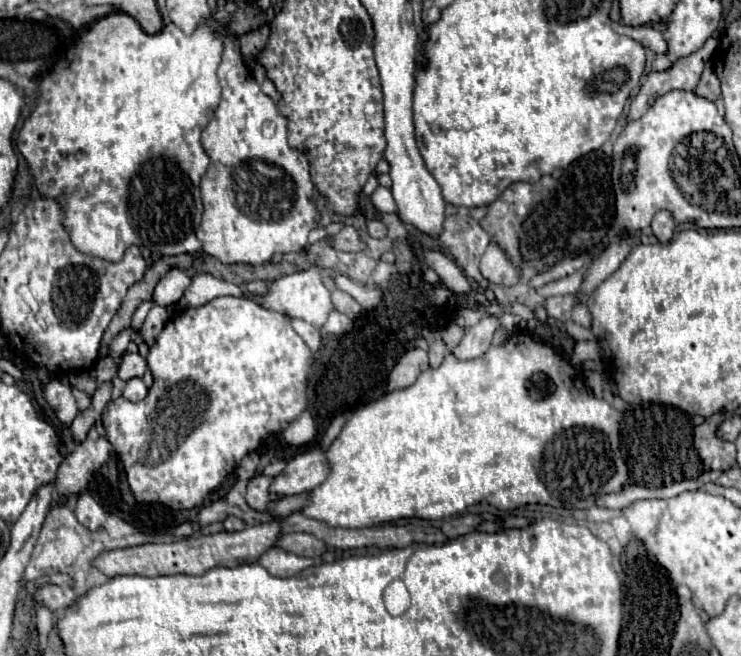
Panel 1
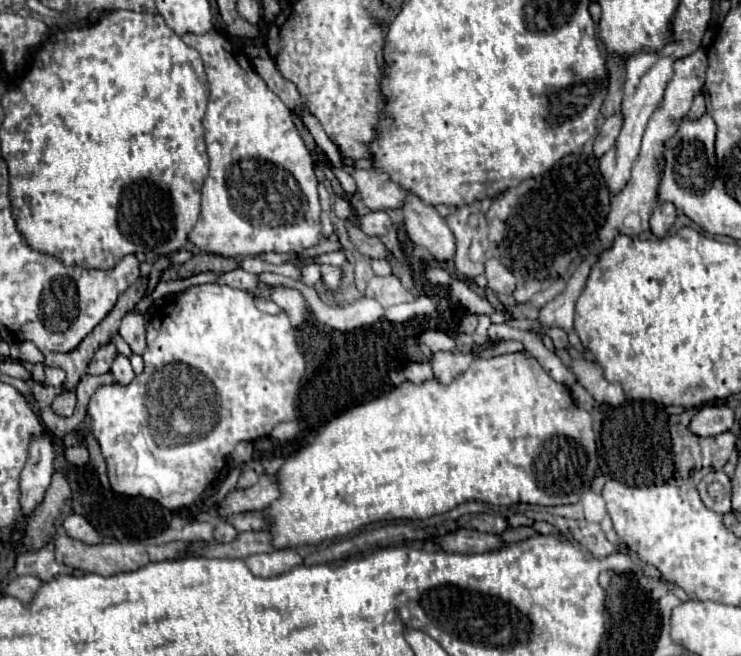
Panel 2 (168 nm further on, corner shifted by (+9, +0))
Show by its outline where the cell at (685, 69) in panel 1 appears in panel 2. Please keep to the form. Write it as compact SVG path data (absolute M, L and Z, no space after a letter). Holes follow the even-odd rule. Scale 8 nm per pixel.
M620 114L606 118L606 122L600 126L598 136L594 140L594 156L596 158L600 158L604 152L608 152L614 146L616 138L620 134L620 128L622 128L622 116Z

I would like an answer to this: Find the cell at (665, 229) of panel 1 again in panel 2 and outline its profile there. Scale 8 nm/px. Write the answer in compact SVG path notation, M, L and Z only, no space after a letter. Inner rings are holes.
M660 202L660 204L656 206L656 210L654 210L654 214L650 216L650 230L652 230L658 238L662 238L662 236L672 228L676 216L678 216L678 212L676 212L676 206L674 206L674 204L670 204L670 202Z

